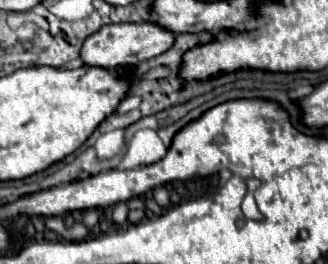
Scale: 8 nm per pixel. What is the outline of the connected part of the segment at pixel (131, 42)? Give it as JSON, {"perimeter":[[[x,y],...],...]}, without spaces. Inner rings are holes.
{"perimeter":[[[144,21],[144,23],[116,23],[102,27],[96,31],[96,35],[90,35],[84,41],[84,47],[80,49],[80,59],[88,67],[104,67],[104,69],[122,69],[122,67],[136,67],[142,61],[148,61],[166,49],[170,49],[174,43],[174,33],[158,27],[156,23]]]}

